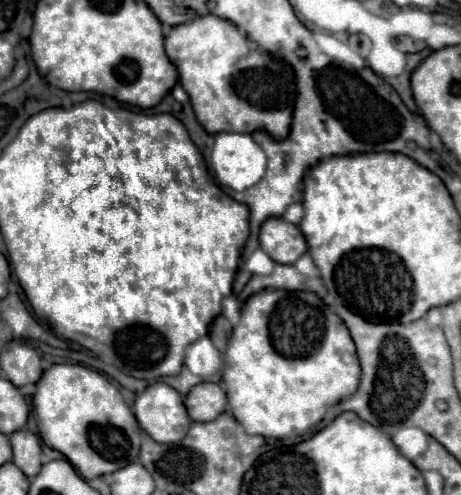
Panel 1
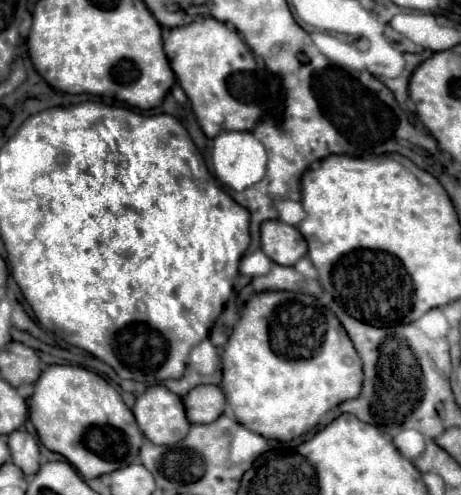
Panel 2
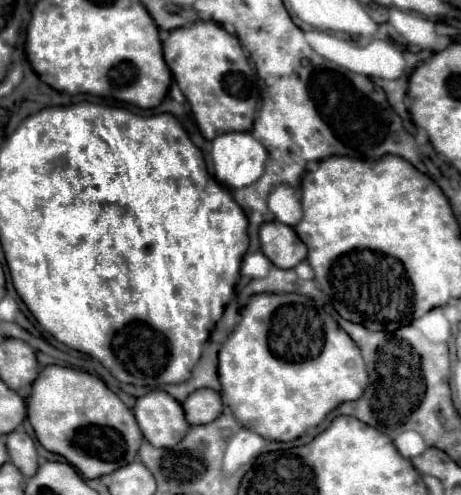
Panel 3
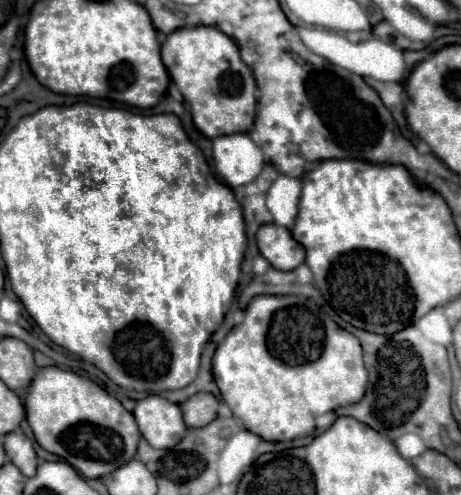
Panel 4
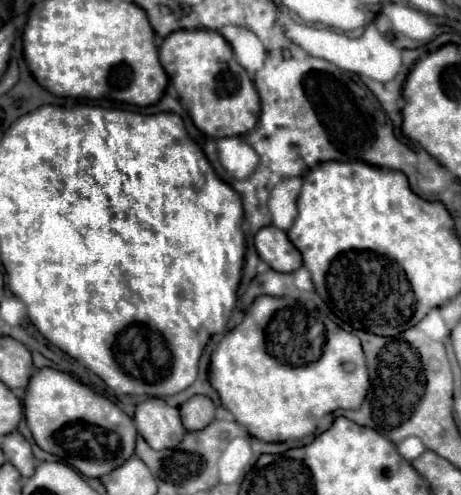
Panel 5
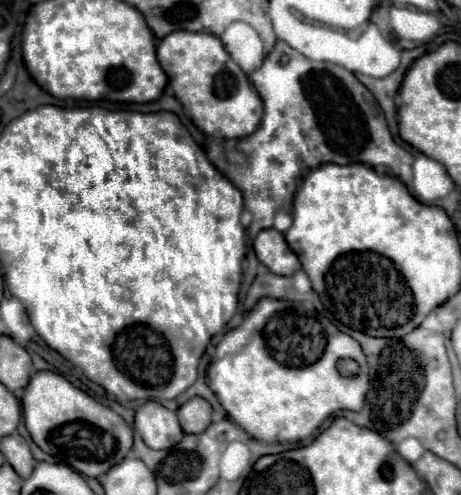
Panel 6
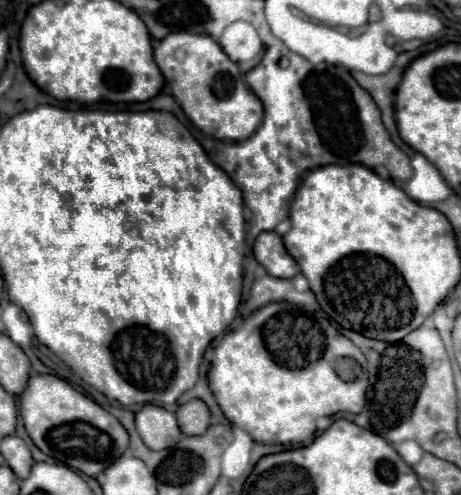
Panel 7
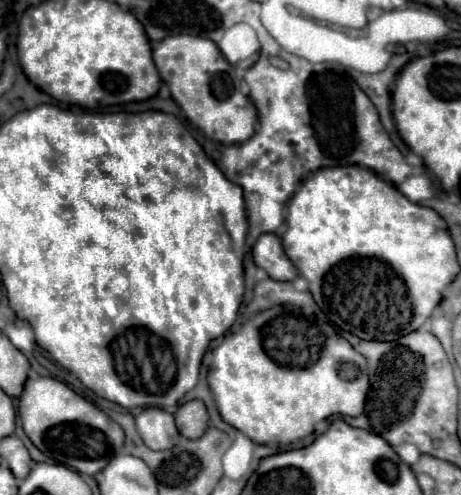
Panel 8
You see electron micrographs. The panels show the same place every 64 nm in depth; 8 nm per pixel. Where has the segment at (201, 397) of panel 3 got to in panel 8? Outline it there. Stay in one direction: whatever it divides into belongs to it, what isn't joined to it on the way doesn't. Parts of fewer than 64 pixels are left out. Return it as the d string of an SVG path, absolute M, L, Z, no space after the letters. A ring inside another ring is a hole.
M190 400L178 408L176 426L182 436L186 438L200 438L208 426L208 412L204 402Z

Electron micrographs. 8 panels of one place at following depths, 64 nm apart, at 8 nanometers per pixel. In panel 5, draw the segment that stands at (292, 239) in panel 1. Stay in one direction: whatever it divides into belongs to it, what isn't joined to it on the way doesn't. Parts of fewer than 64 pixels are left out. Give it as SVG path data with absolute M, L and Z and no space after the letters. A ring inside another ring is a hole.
M264 226L254 238L260 258L278 272L294 272L302 266L302 254L288 240L286 232L276 226Z

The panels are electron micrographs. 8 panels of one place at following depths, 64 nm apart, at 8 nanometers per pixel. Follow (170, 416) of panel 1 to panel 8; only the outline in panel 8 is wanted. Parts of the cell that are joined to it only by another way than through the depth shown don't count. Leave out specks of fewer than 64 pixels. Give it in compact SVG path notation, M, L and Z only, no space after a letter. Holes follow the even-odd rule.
M144 408L136 416L136 430L144 444L152 450L168 450L176 446L180 438L174 416L162 408Z

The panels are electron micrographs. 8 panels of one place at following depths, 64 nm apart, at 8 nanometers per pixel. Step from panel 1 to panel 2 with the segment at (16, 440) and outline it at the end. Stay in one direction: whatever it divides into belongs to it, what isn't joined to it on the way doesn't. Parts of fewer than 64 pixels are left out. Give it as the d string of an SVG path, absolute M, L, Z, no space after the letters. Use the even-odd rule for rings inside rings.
M16 430L8 436L8 446L12 452L12 462L26 476L34 476L40 468L40 450L34 436L26 430Z

